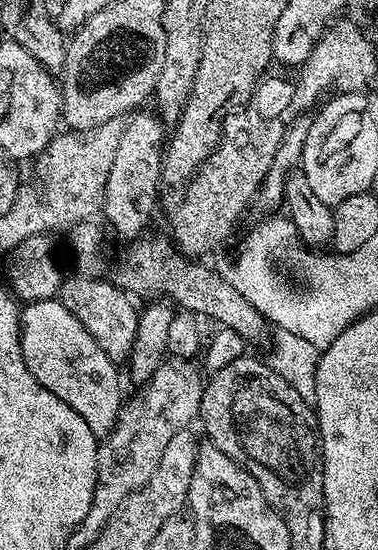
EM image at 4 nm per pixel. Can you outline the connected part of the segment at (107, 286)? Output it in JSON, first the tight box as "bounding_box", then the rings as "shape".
{"bounding_box":[59,275,139,365],"shape":[[[77,275],[74,279],[62,278],[59,298],[64,307],[79,317],[83,329],[95,337],[95,345],[99,345],[99,349],[103,349],[103,353],[107,353],[113,363],[121,365],[128,360],[135,345],[139,311],[133,308],[134,300],[126,292],[108,278],[92,279],[89,275]]]}

